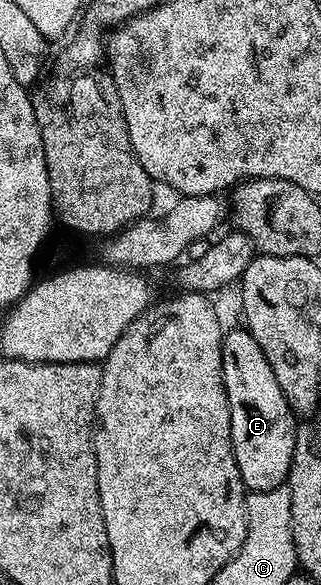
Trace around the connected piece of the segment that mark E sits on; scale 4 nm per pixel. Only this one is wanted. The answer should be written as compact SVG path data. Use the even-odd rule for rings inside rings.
M238 326L234 332L224 333L221 361L231 410L231 442L246 489L258 492L282 487L288 481L291 470L298 417L283 390L279 390L279 382L275 382L271 362L267 362L263 350L259 350L259 342L255 342L253 335L244 327Z

